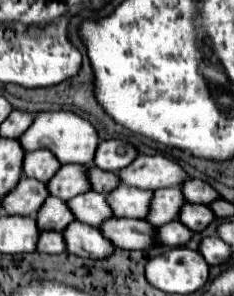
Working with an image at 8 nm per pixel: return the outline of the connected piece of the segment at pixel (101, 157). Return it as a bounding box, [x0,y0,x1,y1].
[95,139,135,171]

